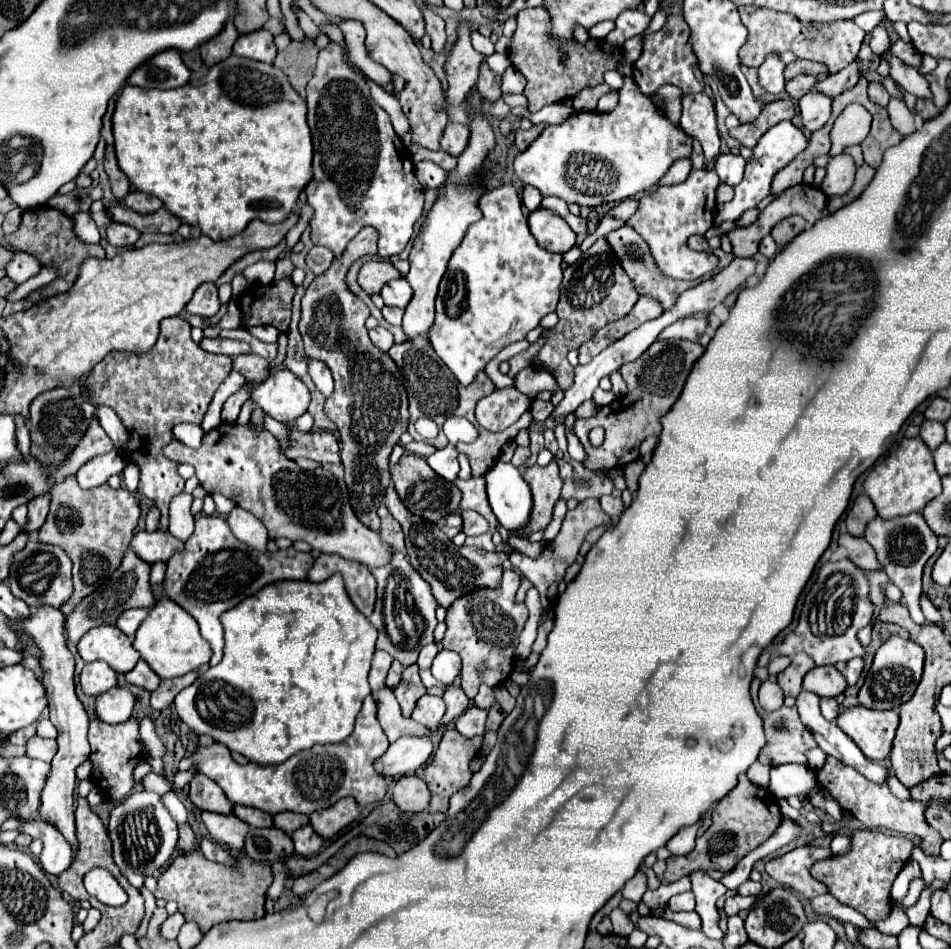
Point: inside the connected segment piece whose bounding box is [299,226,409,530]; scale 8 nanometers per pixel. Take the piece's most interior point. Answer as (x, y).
(369, 404)

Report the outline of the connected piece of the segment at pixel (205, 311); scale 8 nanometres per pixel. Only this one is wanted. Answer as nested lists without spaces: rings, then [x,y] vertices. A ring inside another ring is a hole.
[[[203,284],[203,288],[199,288],[199,292],[195,292],[195,296],[189,300],[185,310],[201,318],[215,316],[219,312],[219,298],[215,284]]]

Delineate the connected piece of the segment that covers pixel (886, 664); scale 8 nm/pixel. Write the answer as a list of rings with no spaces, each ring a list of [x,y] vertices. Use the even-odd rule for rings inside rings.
[[[891,636],[875,654],[871,670],[859,690],[859,704],[871,710],[895,710],[911,700],[923,672],[923,648],[911,640]]]

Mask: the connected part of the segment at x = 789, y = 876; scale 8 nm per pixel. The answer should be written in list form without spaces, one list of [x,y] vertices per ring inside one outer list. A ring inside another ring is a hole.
[[[799,846],[779,858],[773,858],[767,862],[767,874],[779,882],[781,886],[787,886],[795,892],[799,892],[803,898],[811,900],[819,894],[827,894],[827,886],[817,882],[811,874],[809,868],[817,862],[817,860],[825,860],[831,858],[833,852],[831,848],[817,848],[817,846]]]

